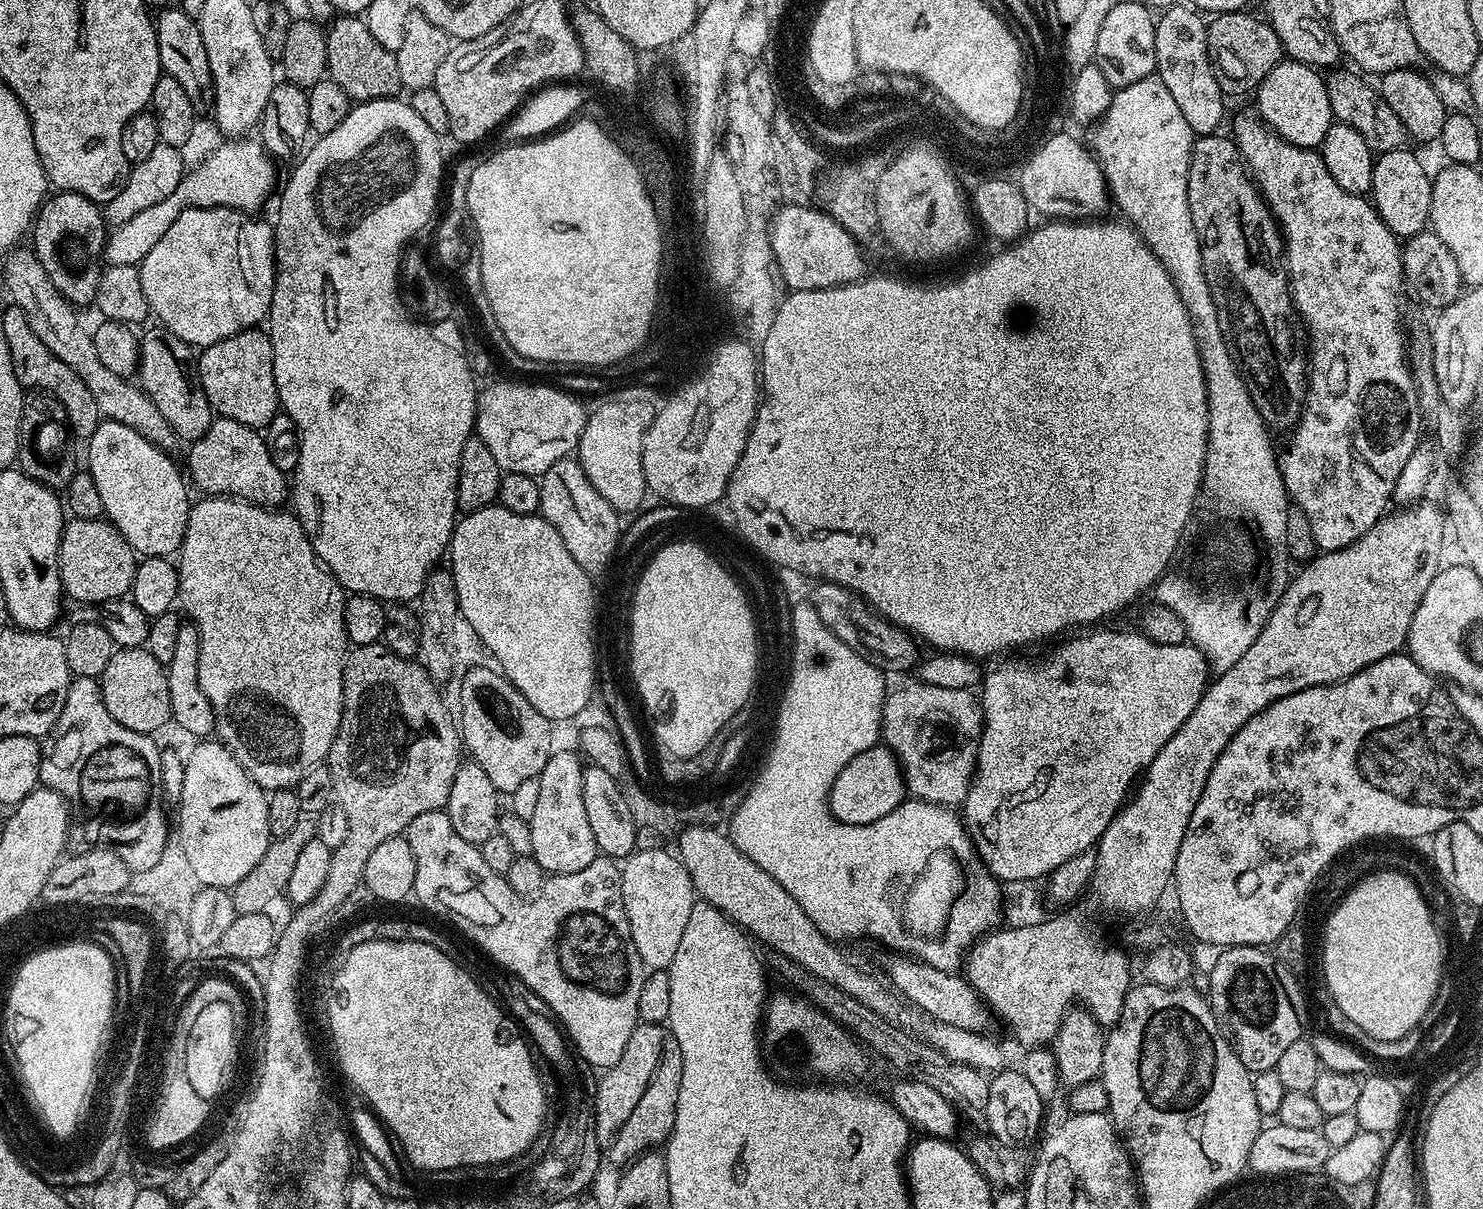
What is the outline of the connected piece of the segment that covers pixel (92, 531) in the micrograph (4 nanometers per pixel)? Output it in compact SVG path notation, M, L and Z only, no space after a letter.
M69 519L64 526L58 550L60 587L84 604L99 606L108 600L127 597L132 590L138 553L126 542L124 535L107 519Z

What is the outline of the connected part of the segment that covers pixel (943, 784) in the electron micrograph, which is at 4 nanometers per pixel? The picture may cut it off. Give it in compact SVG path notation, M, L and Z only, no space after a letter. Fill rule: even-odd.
M913 682L897 692L889 691L880 711L882 740L900 764L907 795L927 804L963 805L976 771L976 751L983 729L984 713L980 710L977 693L972 690L946 690L946 686Z

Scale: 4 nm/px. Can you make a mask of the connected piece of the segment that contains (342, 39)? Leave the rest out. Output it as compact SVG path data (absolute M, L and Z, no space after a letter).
M337 15L327 25L326 54L328 55L328 76L354 102L365 100L390 100L401 95L404 83L398 75L398 58L395 52L386 50L370 34L360 16Z

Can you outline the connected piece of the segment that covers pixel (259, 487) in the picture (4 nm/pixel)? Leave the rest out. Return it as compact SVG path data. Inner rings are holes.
M220 416L213 419L210 430L202 438L191 441L186 472L191 483L201 488L201 493L210 496L235 496L238 500L248 500L262 508L279 509L280 504L289 499L290 480L270 458L263 435L257 429L242 422Z

